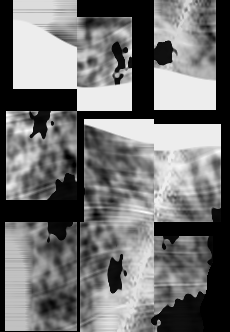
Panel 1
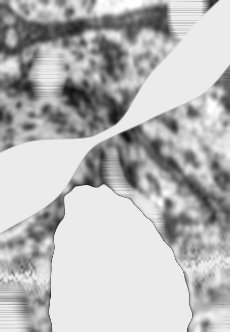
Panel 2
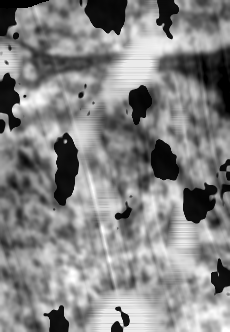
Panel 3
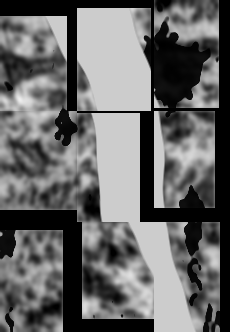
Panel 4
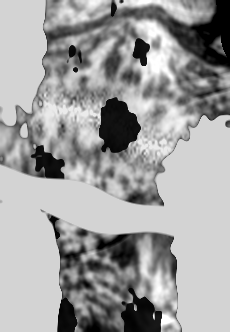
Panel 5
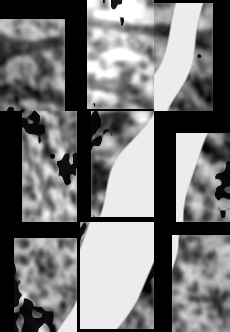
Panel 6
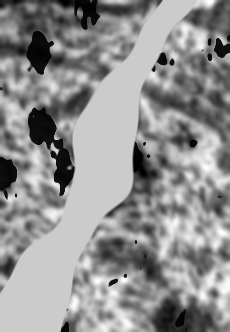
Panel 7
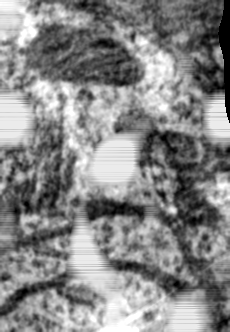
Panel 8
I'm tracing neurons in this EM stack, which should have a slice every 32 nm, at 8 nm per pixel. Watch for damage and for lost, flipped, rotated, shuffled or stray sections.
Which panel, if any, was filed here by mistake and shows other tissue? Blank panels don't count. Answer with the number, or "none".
8

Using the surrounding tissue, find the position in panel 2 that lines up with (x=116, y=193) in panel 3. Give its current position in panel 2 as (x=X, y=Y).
(x=99, y=170)

